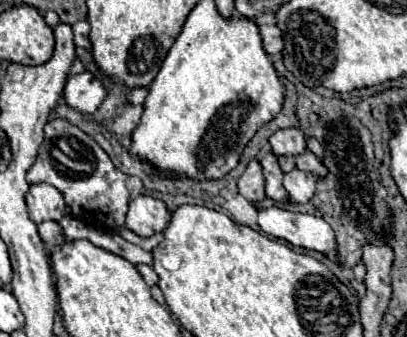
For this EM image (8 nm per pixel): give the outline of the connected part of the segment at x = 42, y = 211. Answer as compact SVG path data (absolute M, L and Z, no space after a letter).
M45 183L39 185L31 185L27 195L25 195L27 207L29 207L29 217L35 223L43 223L43 221L59 221L65 213L65 201L61 197L61 193Z

